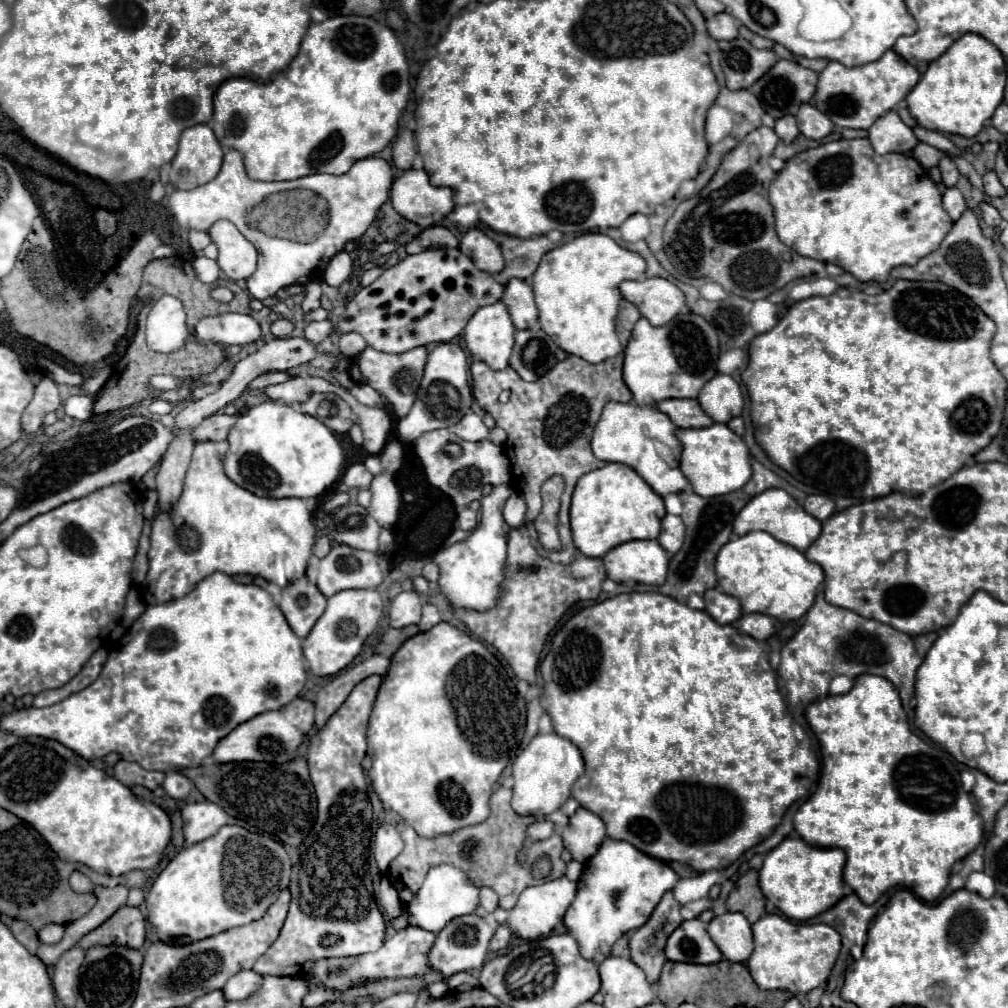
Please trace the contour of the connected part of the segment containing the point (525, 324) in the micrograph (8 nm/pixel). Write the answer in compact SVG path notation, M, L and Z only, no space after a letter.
M509 280L505 286L503 302L517 330L533 328L537 324L537 308L533 300L533 290L525 280Z

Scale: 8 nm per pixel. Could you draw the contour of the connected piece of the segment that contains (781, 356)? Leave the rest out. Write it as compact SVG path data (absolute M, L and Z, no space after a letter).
M897 280L889 290L877 296L867 296L859 290L851 292L849 288L839 288L831 296L813 296L795 302L773 330L755 336L749 344L749 364L743 370L741 380L749 392L751 420L755 424L755 442L767 452L773 464L787 470L795 480L803 484L815 486L819 490L823 488L823 492L829 496L853 496L861 500L887 496L891 492L919 496L955 474L967 462L967 458L983 450L999 432L1007 382L989 358L993 334L995 322L985 316L973 300L941 282Z

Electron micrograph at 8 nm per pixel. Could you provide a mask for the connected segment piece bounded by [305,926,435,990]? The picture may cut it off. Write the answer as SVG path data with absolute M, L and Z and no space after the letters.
M407 926L385 940L385 944L371 954L355 956L355 958L327 958L315 964L315 968L305 976L305 982L311 984L315 976L319 976L327 988L347 990L353 982L361 978L403 978L403 976L419 976L431 972L431 964L427 964L427 952L431 952L435 944L435 934L417 926Z

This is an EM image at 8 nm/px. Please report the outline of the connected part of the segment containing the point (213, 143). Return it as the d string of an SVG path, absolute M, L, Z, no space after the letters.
M207 124L187 128L179 140L179 150L171 162L171 184L191 190L211 182L223 162L223 150Z

